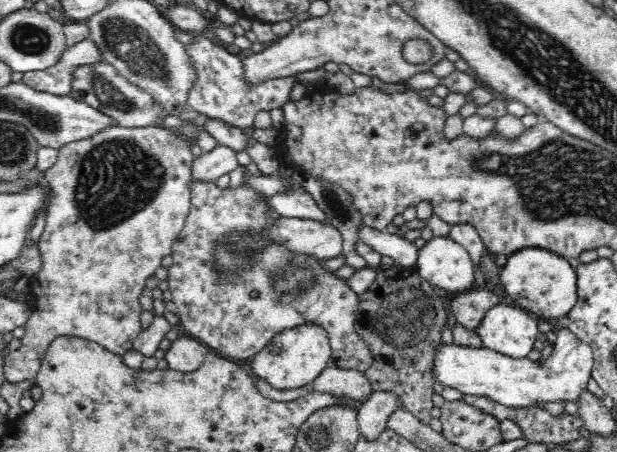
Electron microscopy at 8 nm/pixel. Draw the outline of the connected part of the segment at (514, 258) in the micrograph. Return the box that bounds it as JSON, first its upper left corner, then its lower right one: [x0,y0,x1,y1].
[499,248,578,319]

